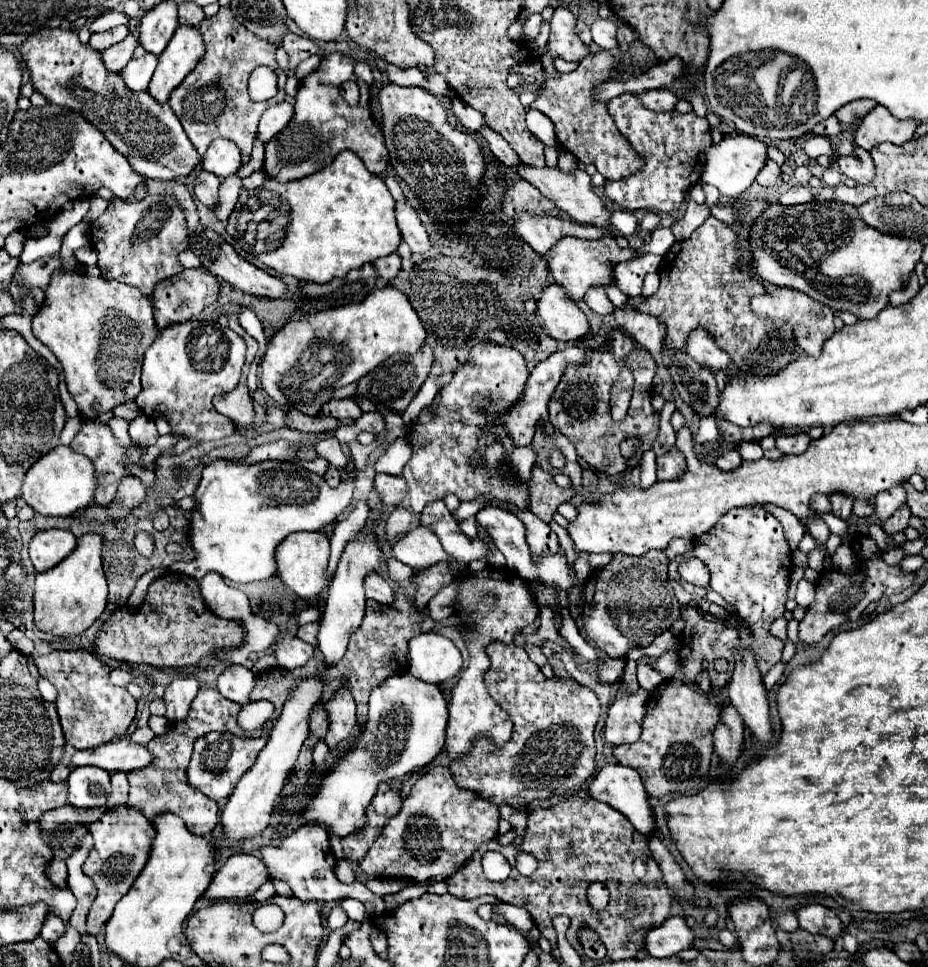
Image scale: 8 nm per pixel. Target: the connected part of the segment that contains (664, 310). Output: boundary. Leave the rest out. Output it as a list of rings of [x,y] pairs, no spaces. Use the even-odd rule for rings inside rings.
[[[709,216],[691,238],[683,240],[677,248],[677,242],[665,254],[661,268],[661,286],[651,294],[643,304],[641,312],[659,316],[667,324],[665,346],[675,350],[683,348],[689,332],[697,326],[707,328],[719,348],[723,348],[735,366],[741,372],[755,372],[757,376],[779,372],[787,362],[793,360],[797,348],[795,338],[791,338],[791,326],[775,320],[759,320],[751,312],[751,296],[763,294],[763,282],[749,274],[741,272],[749,268],[751,252],[745,238],[741,238],[731,226]]]

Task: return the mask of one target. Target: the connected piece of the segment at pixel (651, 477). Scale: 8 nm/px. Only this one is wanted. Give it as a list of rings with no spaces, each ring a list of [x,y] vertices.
[[[653,450],[645,452],[641,456],[639,466],[641,466],[641,488],[649,488],[657,480],[657,476],[655,476],[655,452]]]

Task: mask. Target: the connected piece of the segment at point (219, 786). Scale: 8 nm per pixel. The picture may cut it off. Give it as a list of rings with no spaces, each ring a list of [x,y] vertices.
[[[209,732],[203,738],[199,738],[195,742],[193,748],[193,756],[187,768],[187,782],[191,788],[201,790],[205,796],[213,798],[213,800],[225,800],[227,796],[231,796],[231,792],[235,790],[235,784],[239,782],[239,778],[247,772],[247,768],[251,768],[251,764],[255,764],[259,750],[263,750],[267,742],[267,736],[261,738],[239,738],[231,732]]]

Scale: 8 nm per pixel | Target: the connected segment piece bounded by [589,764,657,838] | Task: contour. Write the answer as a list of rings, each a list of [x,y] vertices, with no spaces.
[[[607,764],[603,766],[595,776],[593,776],[593,782],[589,786],[589,794],[595,798],[595,800],[601,800],[609,806],[613,806],[615,810],[619,810],[625,818],[629,818],[629,822],[635,826],[635,830],[647,838],[651,838],[655,832],[657,832],[657,826],[655,826],[655,814],[649,806],[649,796],[647,796],[647,790],[643,788],[643,782],[639,778],[639,774],[633,770],[633,768],[627,768],[627,766],[621,766],[621,764]]]

